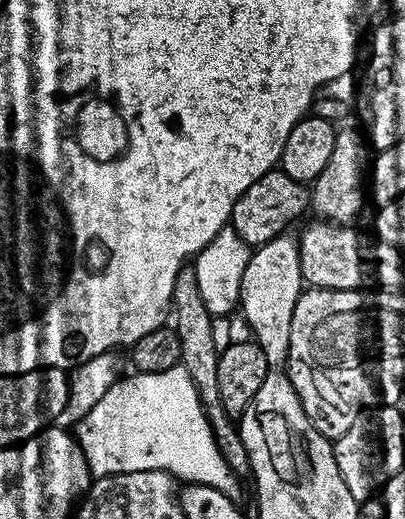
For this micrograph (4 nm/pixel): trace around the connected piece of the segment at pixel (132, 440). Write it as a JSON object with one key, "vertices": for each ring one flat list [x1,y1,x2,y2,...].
{"vertices":[[182,365,165,373,119,378,77,424,77,438,92,476,168,471,176,480,209,485,225,497,240,498,240,480,221,457,197,389]]}

